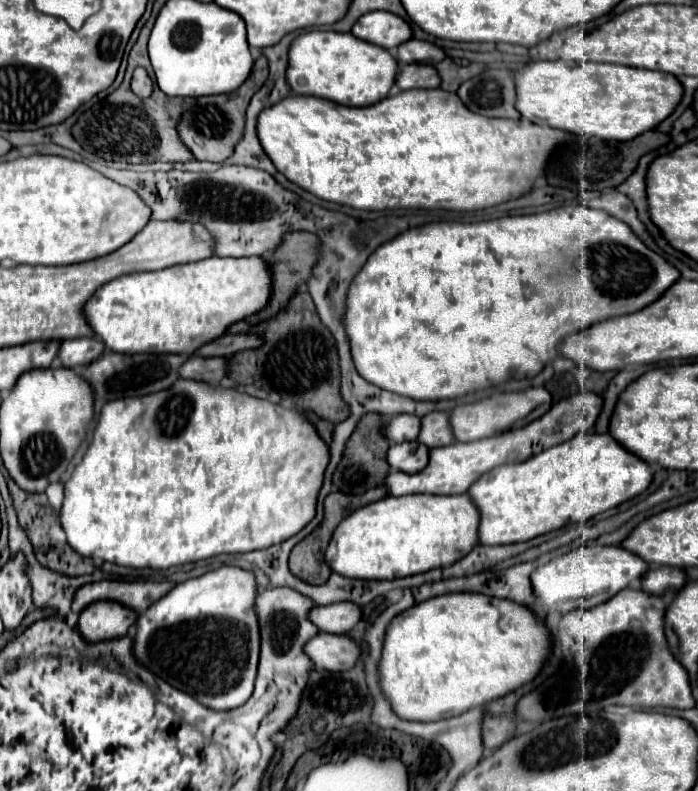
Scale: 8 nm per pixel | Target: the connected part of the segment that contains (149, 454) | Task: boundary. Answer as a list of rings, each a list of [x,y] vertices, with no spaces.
[[[179,380],[175,386],[161,390],[159,394],[147,394],[143,398],[121,398],[113,400],[101,410],[99,424],[93,434],[93,442],[89,444],[83,462],[73,470],[71,478],[65,482],[65,500],[61,506],[61,526],[67,534],[67,542],[75,552],[105,560],[129,568],[169,568],[177,564],[197,562],[219,554],[237,554],[251,552],[259,548],[267,548],[279,544],[291,536],[295,536],[305,524],[309,524],[317,510],[317,496],[323,486],[323,474],[329,464],[329,448],[317,434],[315,426],[307,420],[305,414],[287,410],[279,404],[271,404],[269,400],[253,398],[235,388],[211,386],[197,380]]]

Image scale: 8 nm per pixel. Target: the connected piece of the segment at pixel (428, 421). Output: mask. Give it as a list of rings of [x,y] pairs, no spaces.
[[[431,412],[423,416],[421,420],[421,434],[417,438],[423,442],[427,448],[437,448],[437,446],[449,446],[455,442],[453,430],[451,430],[451,442],[449,442],[449,414],[445,412]]]

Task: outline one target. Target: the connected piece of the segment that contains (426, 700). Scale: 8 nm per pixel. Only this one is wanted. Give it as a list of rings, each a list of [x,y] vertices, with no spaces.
[[[477,592],[441,594],[411,606],[389,624],[383,644],[383,658],[379,664],[381,690],[399,718],[423,722],[451,718],[503,698],[505,694],[531,682],[541,672],[549,654],[549,628],[527,606],[517,606],[517,602],[503,600],[503,608],[497,608],[495,598]]]

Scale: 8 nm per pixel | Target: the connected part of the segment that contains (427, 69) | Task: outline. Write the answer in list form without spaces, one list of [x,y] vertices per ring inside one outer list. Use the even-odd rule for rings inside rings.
[[[401,64],[397,74],[397,86],[401,90],[411,88],[439,88],[441,78],[431,64]]]

